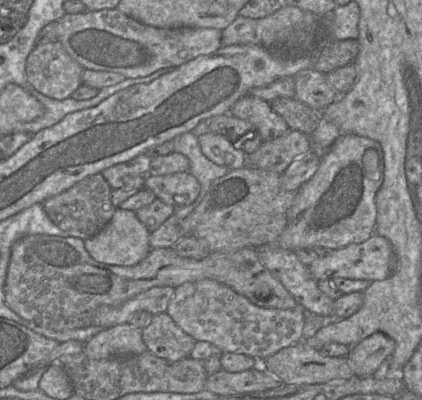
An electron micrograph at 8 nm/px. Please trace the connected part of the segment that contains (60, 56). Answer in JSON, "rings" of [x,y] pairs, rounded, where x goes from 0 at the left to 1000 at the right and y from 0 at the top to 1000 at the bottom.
{"rings":[[[137,100],[85,113],[64,143],[59,170],[66,213],[116,245],[156,248],[194,213],[199,170],[161,135]]]}

